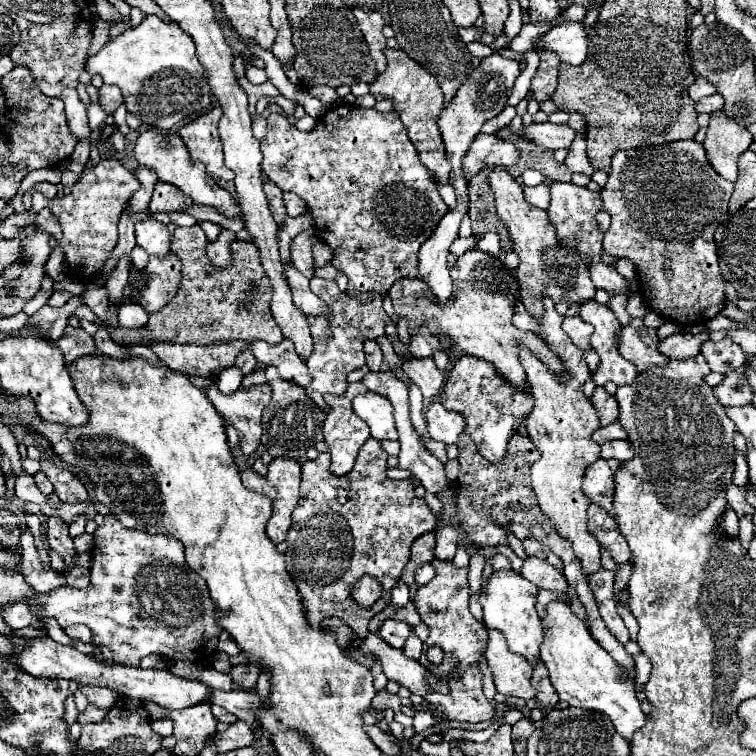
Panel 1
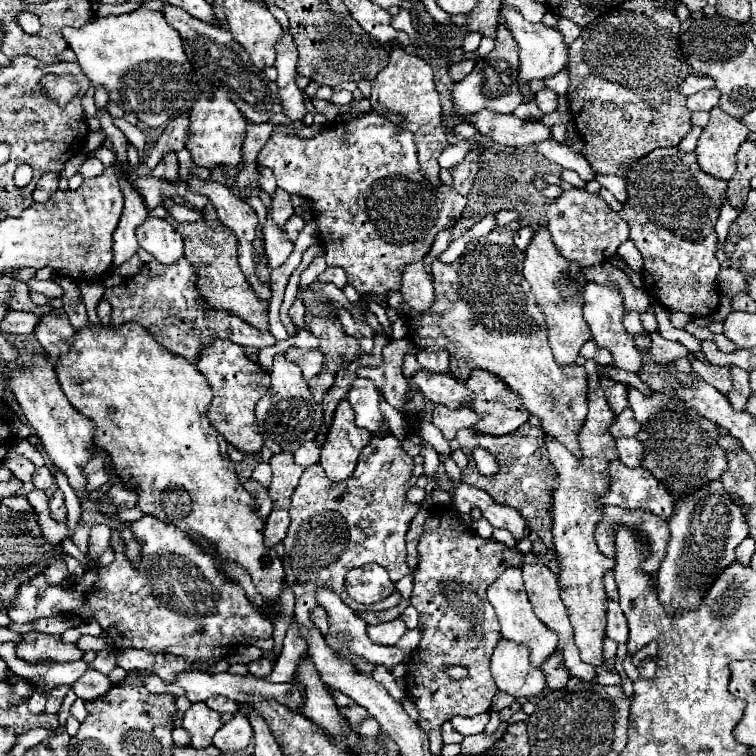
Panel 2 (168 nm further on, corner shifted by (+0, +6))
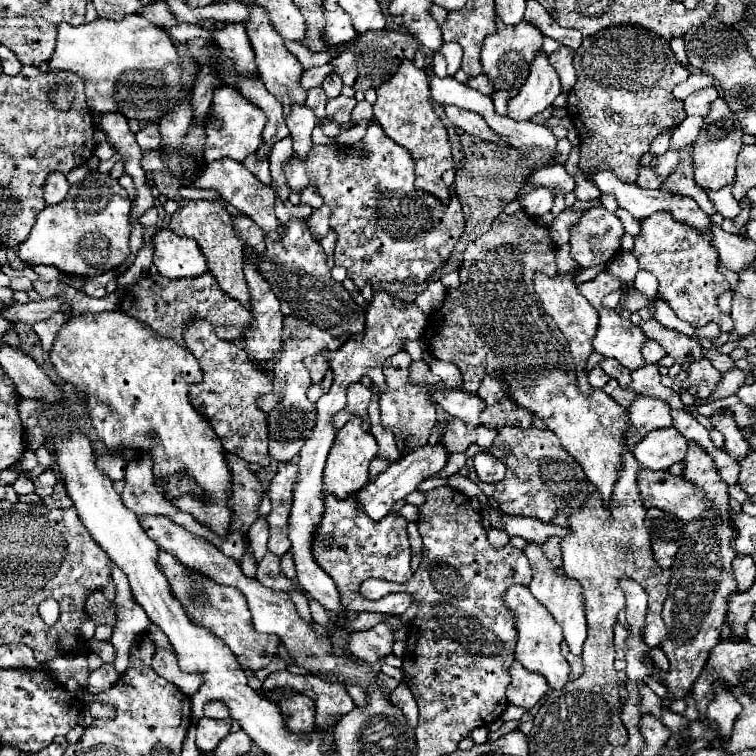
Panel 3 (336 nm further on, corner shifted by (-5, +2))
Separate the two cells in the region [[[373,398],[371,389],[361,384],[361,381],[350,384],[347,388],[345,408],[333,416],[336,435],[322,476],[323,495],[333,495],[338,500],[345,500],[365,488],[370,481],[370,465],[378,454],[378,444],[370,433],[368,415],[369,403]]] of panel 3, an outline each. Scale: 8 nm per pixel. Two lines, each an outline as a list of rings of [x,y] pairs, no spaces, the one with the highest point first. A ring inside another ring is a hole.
[[[361,381],[350,384],[346,391],[345,408],[342,408],[340,412],[336,412],[333,416],[333,426],[336,431],[343,428],[345,423],[349,419],[352,419],[352,417],[361,419],[361,427],[365,431],[370,431],[371,423],[368,415],[368,407],[373,398],[371,389],[361,384]]]
[[[352,417],[343,428],[336,431],[333,447],[327,456],[322,476],[322,494],[333,495],[338,500],[345,500],[348,496],[361,491],[370,481],[370,465],[377,457],[378,444],[370,431],[361,427],[362,420]]]

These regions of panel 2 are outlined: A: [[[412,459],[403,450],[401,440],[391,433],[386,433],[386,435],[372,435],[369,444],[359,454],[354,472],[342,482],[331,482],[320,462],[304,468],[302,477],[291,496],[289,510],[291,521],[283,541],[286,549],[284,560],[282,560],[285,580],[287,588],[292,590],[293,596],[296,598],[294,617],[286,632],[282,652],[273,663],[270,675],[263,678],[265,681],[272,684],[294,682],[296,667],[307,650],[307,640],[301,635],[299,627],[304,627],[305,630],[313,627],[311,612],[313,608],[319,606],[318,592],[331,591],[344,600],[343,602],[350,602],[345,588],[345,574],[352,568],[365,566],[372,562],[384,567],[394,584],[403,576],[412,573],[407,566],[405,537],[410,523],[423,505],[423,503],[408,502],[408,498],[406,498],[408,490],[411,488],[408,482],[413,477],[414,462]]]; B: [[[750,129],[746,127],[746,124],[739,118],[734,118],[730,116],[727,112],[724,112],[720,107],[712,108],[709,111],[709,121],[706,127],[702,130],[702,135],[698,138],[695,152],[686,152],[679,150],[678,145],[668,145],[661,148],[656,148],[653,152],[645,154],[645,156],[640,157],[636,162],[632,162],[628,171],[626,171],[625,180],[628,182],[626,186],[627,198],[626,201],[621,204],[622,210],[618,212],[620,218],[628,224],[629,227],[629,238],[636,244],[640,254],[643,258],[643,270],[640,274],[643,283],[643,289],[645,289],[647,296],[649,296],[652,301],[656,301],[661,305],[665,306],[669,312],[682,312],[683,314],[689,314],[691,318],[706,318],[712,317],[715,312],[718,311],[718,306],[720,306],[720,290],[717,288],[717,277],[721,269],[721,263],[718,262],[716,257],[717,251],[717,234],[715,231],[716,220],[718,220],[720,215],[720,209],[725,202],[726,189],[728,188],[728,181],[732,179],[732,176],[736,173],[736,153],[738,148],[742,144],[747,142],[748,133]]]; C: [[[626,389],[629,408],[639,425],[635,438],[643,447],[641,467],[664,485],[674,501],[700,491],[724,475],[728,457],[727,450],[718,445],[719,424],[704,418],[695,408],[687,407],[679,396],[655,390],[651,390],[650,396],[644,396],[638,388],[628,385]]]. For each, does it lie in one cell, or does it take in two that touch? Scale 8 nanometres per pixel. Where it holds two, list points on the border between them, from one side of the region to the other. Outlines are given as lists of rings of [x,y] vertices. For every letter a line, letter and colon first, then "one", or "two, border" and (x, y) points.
A: one
B: two, border (695, 152), (697, 163), (705, 171), (727, 181)
C: one

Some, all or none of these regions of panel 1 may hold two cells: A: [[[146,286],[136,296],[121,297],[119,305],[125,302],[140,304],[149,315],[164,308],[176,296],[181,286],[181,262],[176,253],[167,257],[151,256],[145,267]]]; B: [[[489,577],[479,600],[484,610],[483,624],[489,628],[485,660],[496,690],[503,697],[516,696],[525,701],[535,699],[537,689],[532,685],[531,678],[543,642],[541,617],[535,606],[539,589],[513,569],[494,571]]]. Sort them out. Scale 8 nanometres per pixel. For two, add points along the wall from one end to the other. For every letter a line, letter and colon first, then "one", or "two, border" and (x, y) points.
A: one
B: two, border (489, 629), (498, 630), (505, 638), (507, 647), (513, 653), (522, 655), (533, 664)

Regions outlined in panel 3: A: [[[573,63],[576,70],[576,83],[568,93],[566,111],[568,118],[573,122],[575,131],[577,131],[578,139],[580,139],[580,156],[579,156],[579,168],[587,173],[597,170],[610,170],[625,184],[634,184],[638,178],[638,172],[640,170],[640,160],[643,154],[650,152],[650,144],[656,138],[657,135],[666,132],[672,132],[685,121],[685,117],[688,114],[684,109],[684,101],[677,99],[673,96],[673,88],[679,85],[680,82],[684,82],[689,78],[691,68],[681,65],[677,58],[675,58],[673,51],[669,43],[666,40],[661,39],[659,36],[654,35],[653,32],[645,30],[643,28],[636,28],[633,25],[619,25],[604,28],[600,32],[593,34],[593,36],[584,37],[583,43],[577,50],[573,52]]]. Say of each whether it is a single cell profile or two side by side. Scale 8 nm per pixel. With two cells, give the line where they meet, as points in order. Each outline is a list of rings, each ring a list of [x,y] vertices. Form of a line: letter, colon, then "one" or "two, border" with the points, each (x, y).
A: one

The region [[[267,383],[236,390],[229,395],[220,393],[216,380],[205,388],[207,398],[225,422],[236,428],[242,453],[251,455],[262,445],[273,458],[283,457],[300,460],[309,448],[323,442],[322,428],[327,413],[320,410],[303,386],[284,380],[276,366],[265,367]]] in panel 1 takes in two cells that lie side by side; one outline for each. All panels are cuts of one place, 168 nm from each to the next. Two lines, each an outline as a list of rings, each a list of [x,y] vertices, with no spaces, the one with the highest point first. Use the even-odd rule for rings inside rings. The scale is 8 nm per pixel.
[[[276,366],[265,367],[265,372],[267,384],[272,388],[272,398],[262,413],[261,445],[273,458],[298,461],[306,456],[309,448],[315,448],[318,442],[323,442],[322,428],[327,413],[314,404],[303,386],[280,377]]]
[[[216,380],[205,388],[207,398],[225,422],[236,428],[242,453],[251,455],[261,445],[262,413],[272,398],[269,384],[258,384],[236,390],[229,395],[220,393]]]

